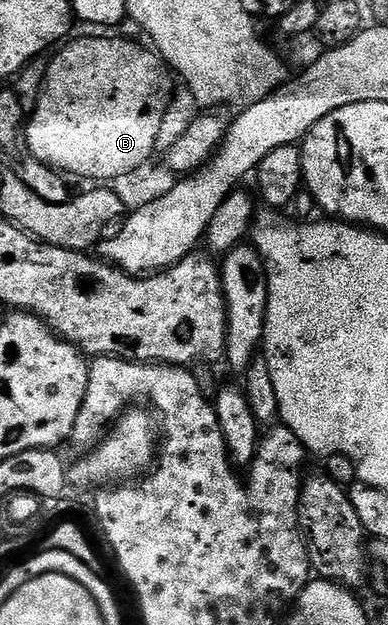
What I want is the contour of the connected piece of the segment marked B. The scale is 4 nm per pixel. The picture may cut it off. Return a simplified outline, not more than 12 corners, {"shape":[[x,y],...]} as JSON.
{"shape":[[128,38],[66,42],[23,127],[32,158],[112,181],[167,107]]}

